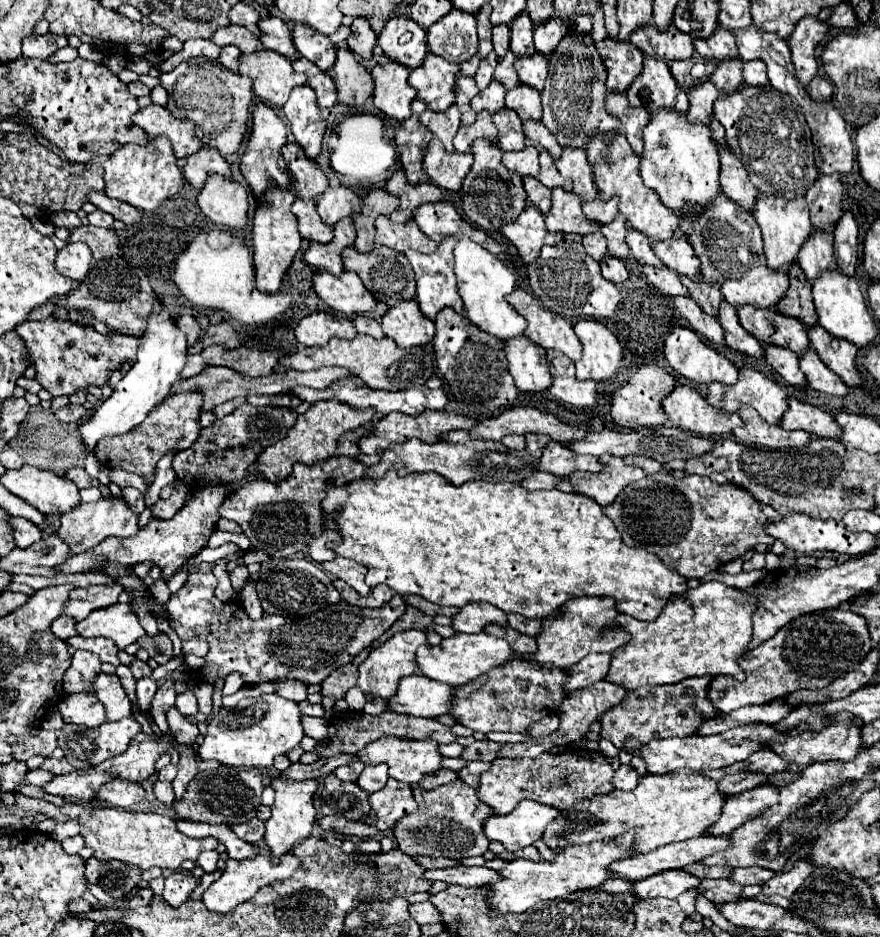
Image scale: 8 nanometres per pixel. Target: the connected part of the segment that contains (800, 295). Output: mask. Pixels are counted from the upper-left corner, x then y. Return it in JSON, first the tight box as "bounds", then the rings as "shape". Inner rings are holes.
{"bounds":[776,265,818,327],"shape":[[[792,265],[788,269],[788,279],[790,279],[790,287],[782,297],[782,301],[778,301],[776,305],[778,313],[786,317],[794,317],[808,327],[816,325],[818,317],[812,303],[812,283],[806,279],[806,275],[798,265]]]}

